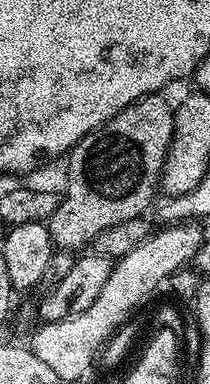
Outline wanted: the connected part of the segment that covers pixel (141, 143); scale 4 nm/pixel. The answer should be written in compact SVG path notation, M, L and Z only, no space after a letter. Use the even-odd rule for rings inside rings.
M156 93L156 94L148 94L147 97L145 97L145 98L140 98L139 100L135 100L134 102L131 103L130 106L128 106L127 108L123 108L123 112L119 112L117 115L115 115L111 119L111 121L104 122L103 125L99 127L99 129L93 130L90 134L86 134L85 138L83 140L79 140L77 142L76 146L74 146L73 149L69 151L68 155L67 155L67 161L69 161L69 179L67 179L65 182L65 198L64 198L64 194L63 194L63 197L60 199L60 201L58 201L56 212L50 216L49 221L47 223L48 228L49 228L49 234L53 237L54 247L61 249L61 246L62 246L62 248L65 250L77 250L78 249L77 251L80 251L82 248L85 248L85 247L80 248L80 246L87 245L88 242L92 240L92 238L99 237L100 234L104 232L104 230L109 230L112 228L112 226L119 225L120 222L129 222L132 220L132 218L139 217L140 214L143 213L144 210L148 208L149 201L151 201L153 198L153 193L155 193L155 192L158 193L159 183L161 181L161 176L162 176L162 170L163 170L164 164L165 164L165 158L168 156L169 146L170 146L170 144L172 144L172 138L173 138L174 107L172 105L169 106L168 100L165 98L161 98L161 97L165 97L165 96L162 96L160 93Z

